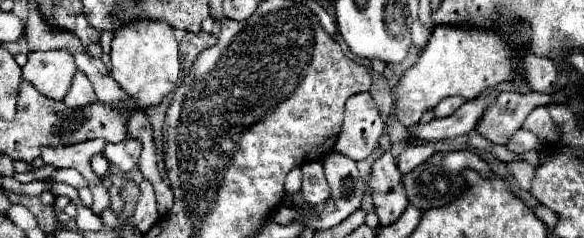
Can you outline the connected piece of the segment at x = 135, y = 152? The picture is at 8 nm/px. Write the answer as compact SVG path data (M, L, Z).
M124 139L120 143L108 143L106 149L104 149L104 157L114 163L122 173L128 173L132 169L138 167L138 161L140 161L140 141L138 139Z

